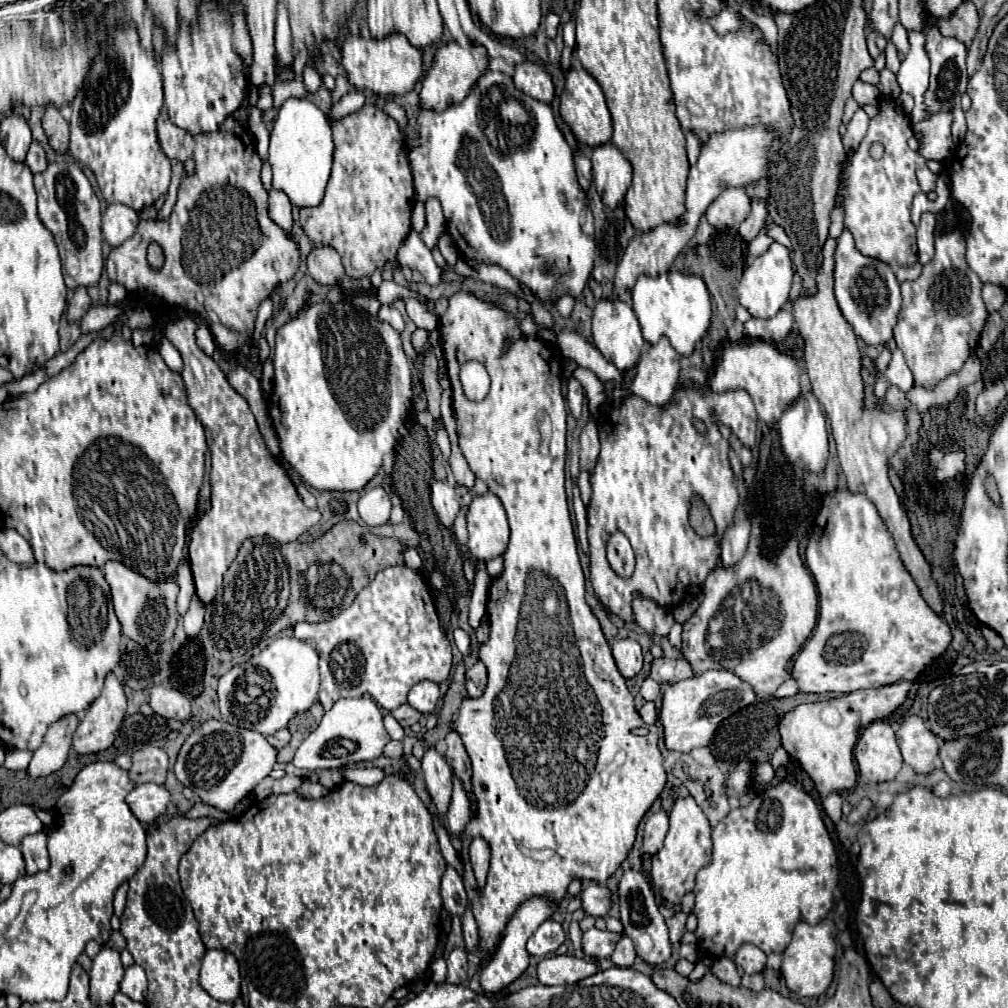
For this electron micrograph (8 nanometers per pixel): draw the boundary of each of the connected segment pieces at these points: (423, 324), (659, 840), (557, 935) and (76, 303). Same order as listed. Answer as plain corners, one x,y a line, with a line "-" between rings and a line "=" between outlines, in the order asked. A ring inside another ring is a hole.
406,298
406,312
408,312
408,316
412,318
412,322
418,328
424,328
428,332
436,330
438,318
432,314
432,310
426,304
422,304
422,302
414,300
414,298
=
658,810
646,820
642,850
648,854
656,854
664,844
666,832
668,832
668,814
664,810
=
548,918
546,922
540,924
540,928
528,940
528,952
534,956
552,954
564,944
564,938
566,938
566,934
564,934
560,922
=
78,288
72,296
72,302
68,302
68,320
78,322
86,314
86,310
90,310
90,306
92,306
92,300
88,296
88,290

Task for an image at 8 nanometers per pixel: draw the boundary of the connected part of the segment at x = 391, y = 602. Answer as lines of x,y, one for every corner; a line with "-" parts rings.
390,566
376,574
376,578
354,598
342,614
326,622
296,622
294,636
312,644
320,656
320,702
324,710
332,708
340,698
358,698
370,694
372,700
384,708
394,710
406,702
410,688
420,680
444,682
452,666
452,648
446,634
440,628
438,614
426,582
418,572
408,566

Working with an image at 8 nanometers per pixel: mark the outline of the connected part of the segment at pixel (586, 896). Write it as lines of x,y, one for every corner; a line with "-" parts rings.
592,884
588,888
584,888
580,892
580,900
582,900
582,908
586,914
598,918
598,916
606,916
610,910
610,892
598,884

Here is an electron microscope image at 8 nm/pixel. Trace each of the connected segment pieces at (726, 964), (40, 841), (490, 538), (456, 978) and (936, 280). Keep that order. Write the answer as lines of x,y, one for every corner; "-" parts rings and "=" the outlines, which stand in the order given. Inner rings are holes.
718,958
714,962
714,968
712,972
726,984
732,984
732,986
740,986
740,974
736,970
736,964
730,960
730,958
=
38,832
32,836
26,836
20,844
24,862
26,862
26,874
36,874
40,870
48,870
50,858
46,850
46,834
=
492,492
474,496
468,506
468,548
480,560
496,558
508,546
508,520
500,498
=
454,948
448,956
448,984
464,984
466,982
466,968
468,968
468,960
466,960
466,950
462,948
=
954,230
936,236
934,258
916,280
902,282
902,308
894,328
896,344
914,374
914,386
934,390
938,382
964,366
988,318
980,292
982,280
966,266
966,240
962,232

